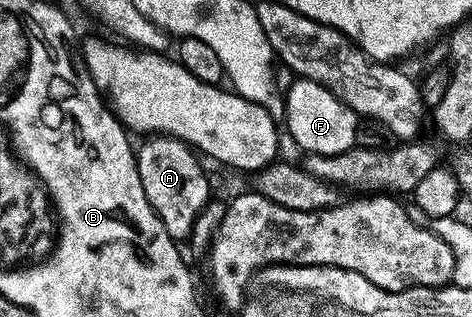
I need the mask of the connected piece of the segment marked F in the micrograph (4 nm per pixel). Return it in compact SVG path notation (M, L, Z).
M298 78L285 93L285 127L302 149L303 153L316 155L339 155L340 152L354 148L357 143L359 115L350 106L345 105L326 86L310 79Z

